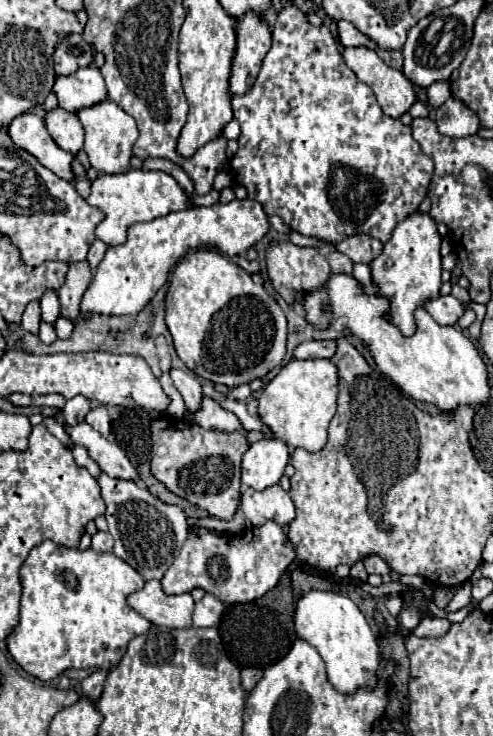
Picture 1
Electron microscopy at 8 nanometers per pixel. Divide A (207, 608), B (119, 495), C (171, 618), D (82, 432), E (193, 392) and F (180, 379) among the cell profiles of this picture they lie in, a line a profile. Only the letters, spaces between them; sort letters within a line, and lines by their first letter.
A
B
C
D
E F

